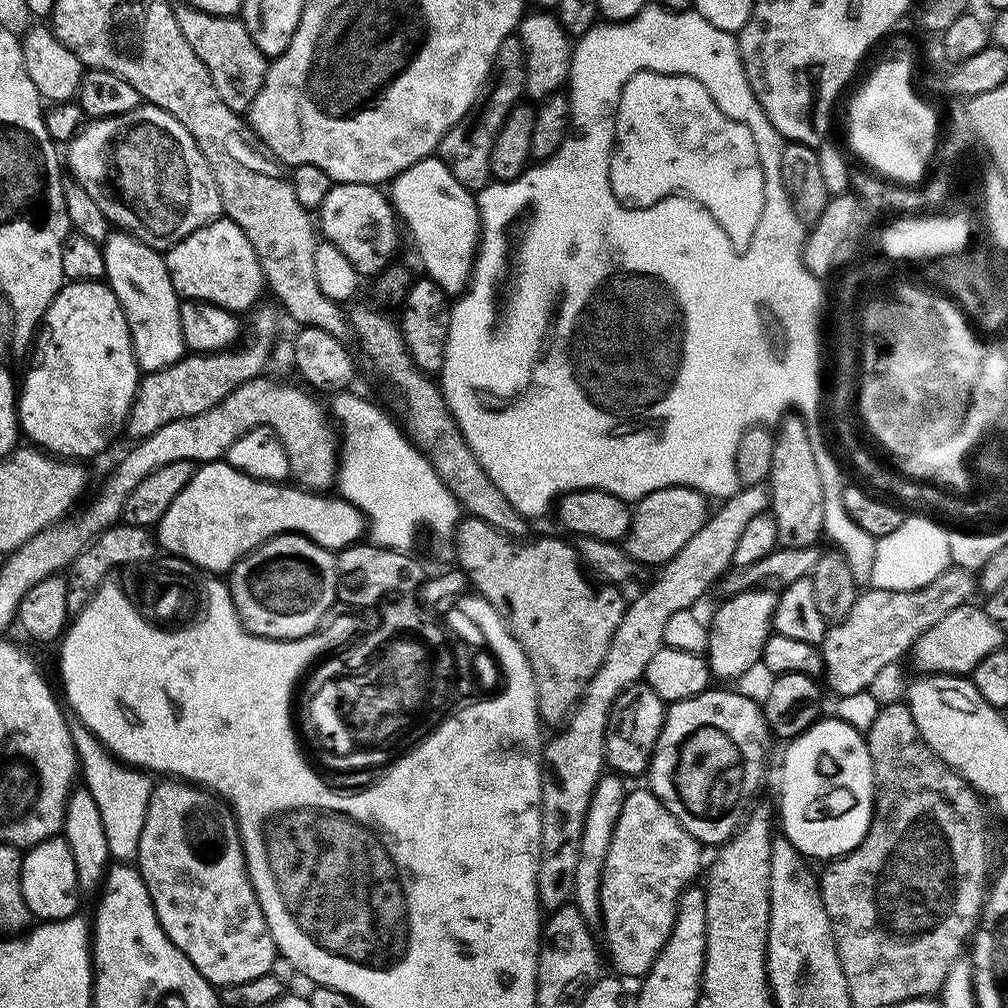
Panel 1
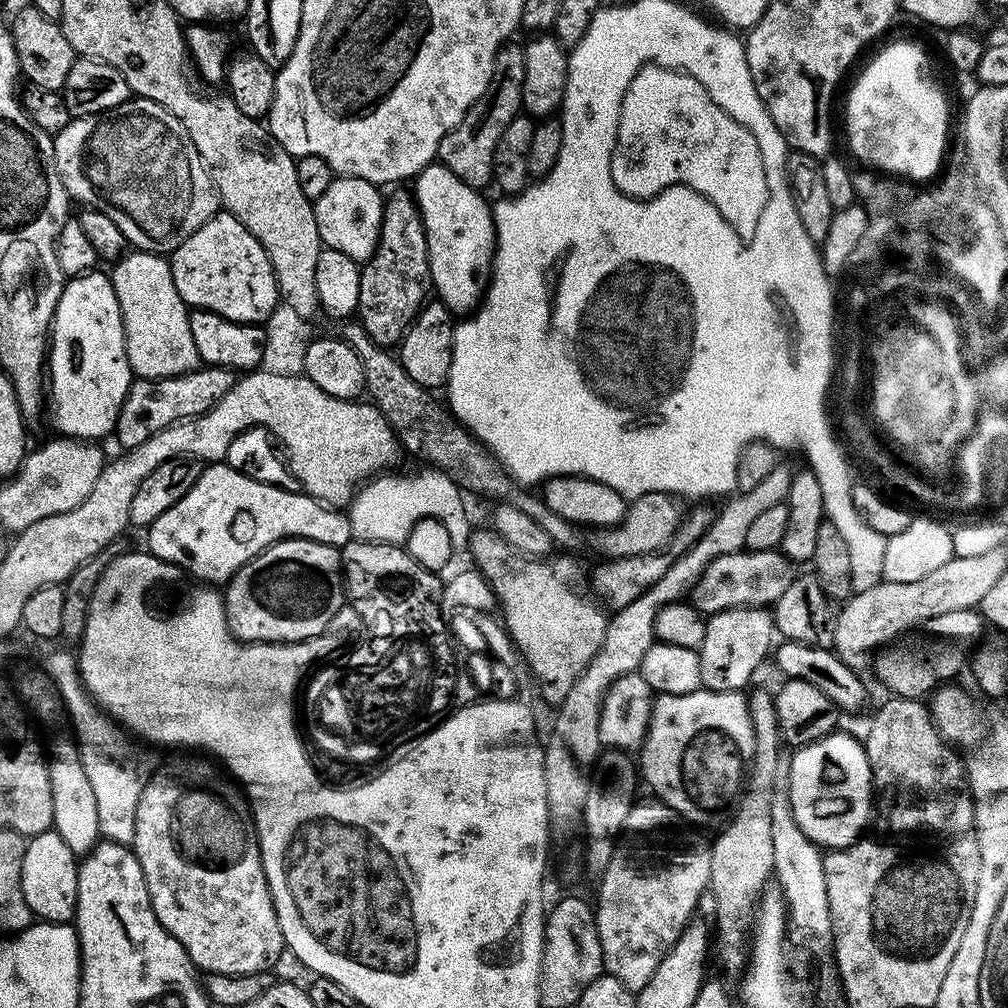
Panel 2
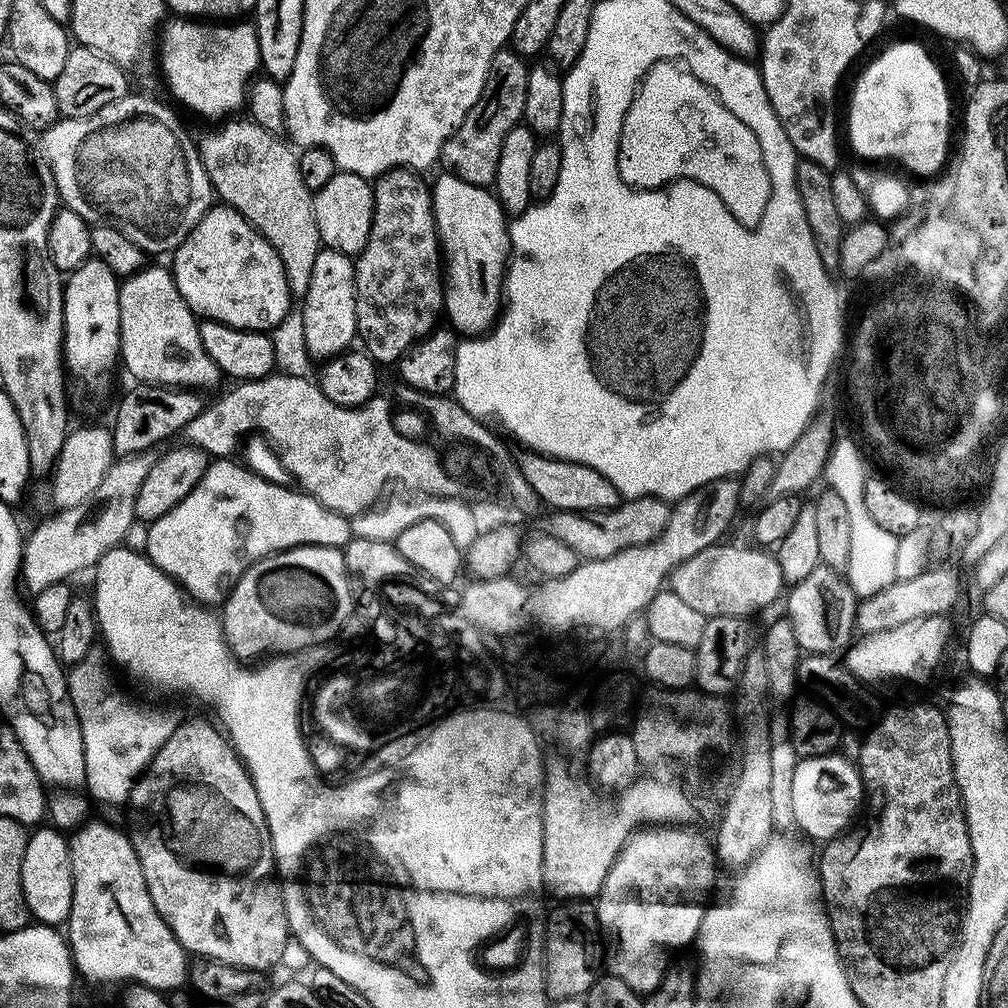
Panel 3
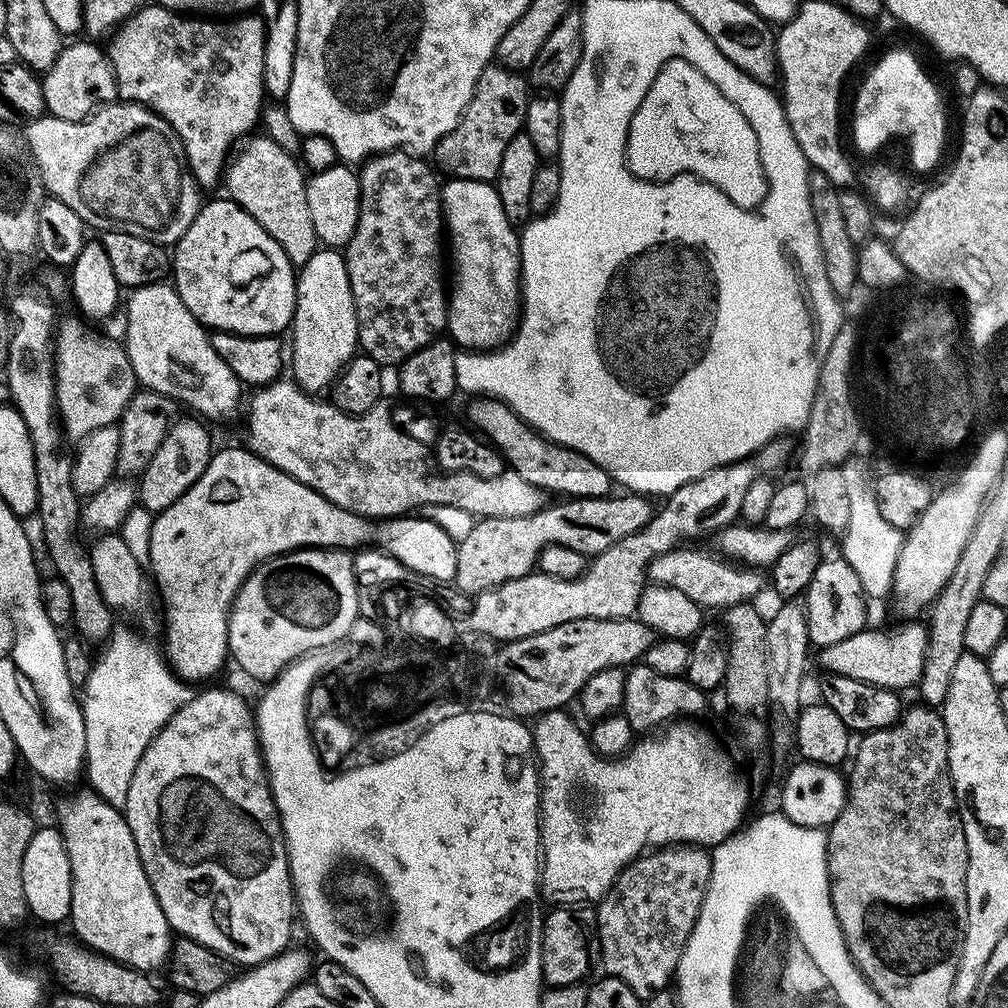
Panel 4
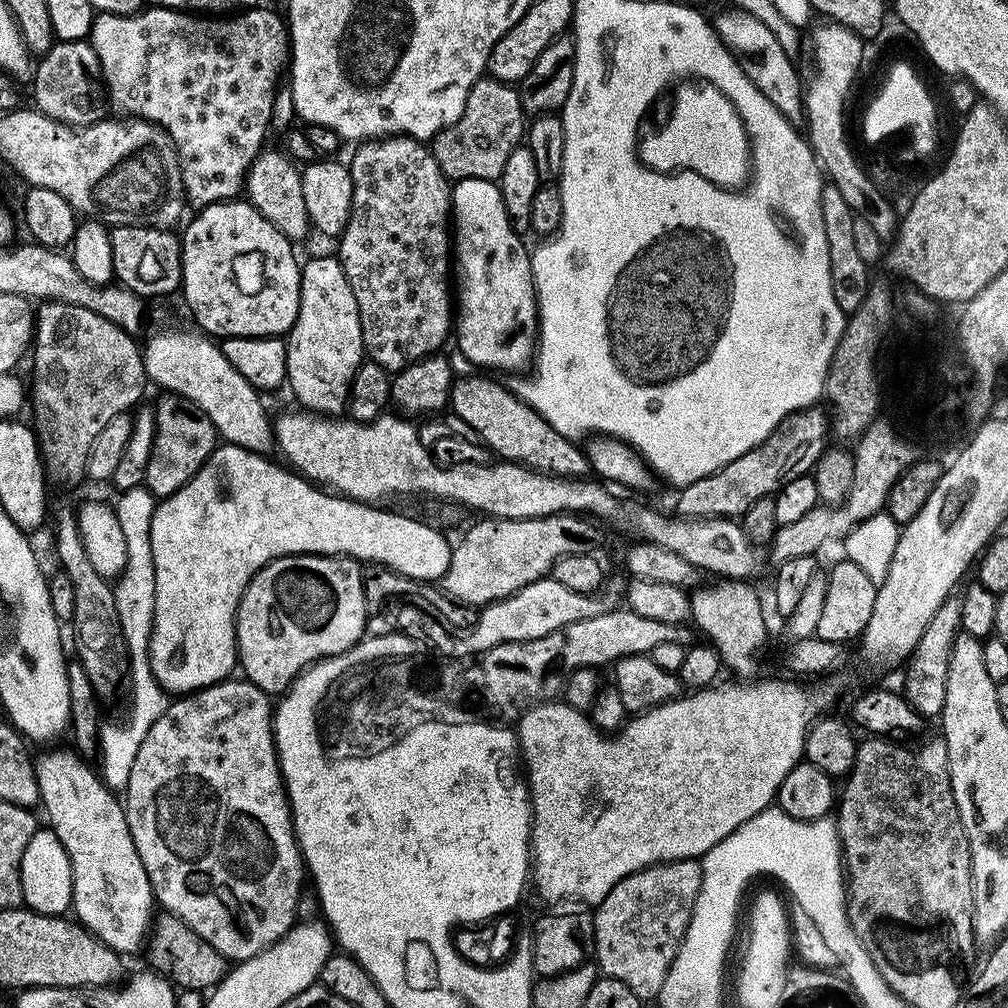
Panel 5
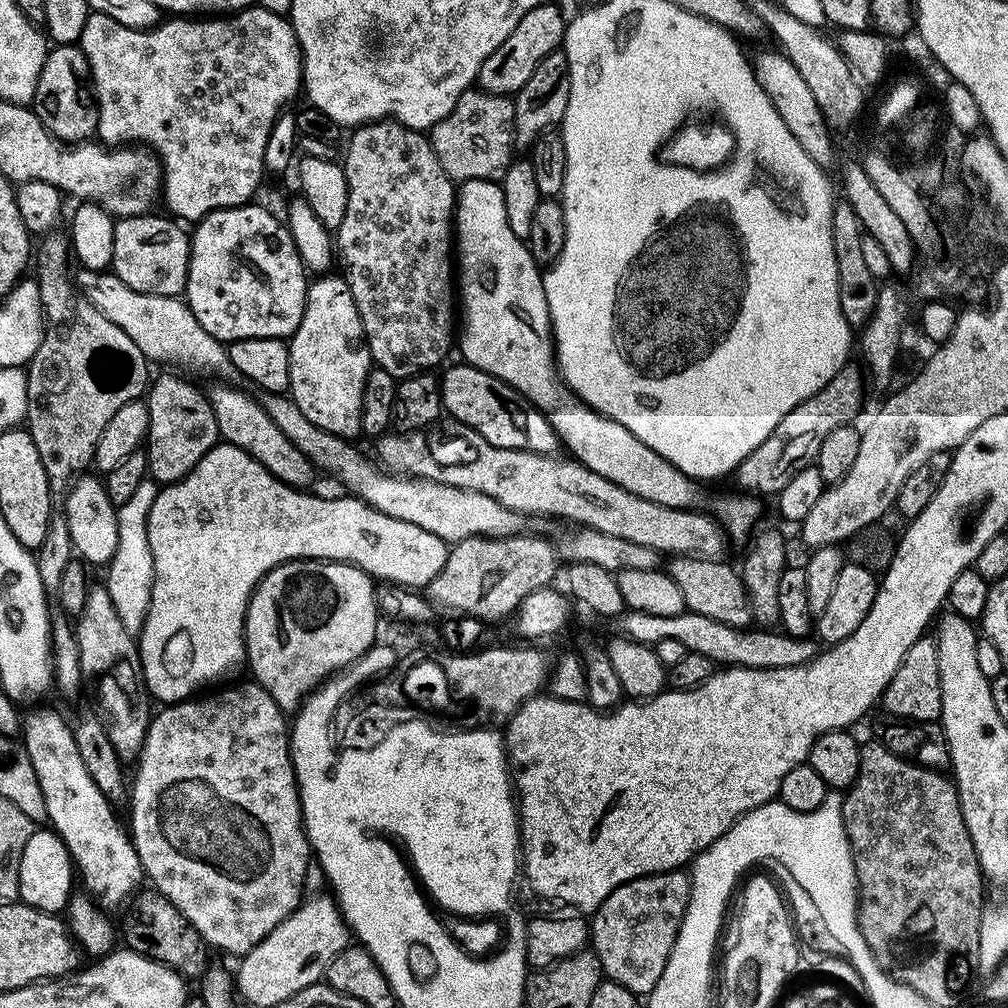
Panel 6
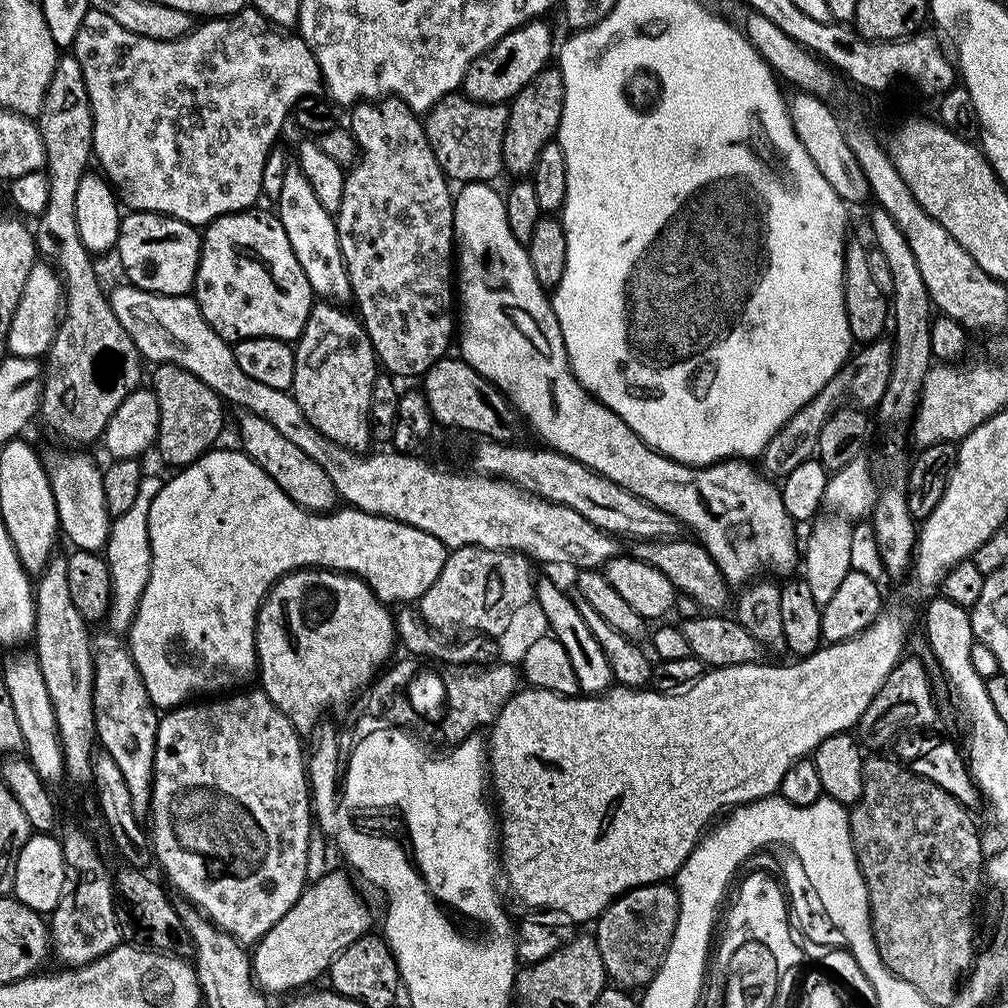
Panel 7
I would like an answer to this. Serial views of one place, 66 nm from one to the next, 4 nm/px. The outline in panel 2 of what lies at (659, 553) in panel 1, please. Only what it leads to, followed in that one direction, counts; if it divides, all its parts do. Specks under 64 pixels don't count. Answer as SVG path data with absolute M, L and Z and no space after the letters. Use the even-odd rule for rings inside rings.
M651 492L637 496L629 503L621 524L615 524L613 528L598 528L591 533L591 547L597 548L608 560L665 551L686 515L685 509L680 509L680 504L681 501L671 492Z

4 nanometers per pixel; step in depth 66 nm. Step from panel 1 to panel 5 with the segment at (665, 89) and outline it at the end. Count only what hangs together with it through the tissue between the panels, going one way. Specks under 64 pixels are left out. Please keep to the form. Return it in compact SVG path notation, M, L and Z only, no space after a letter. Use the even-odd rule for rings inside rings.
M680 82L671 92L668 117L639 137L640 163L654 172L693 172L720 188L743 189L750 179L750 153L748 132L736 107L722 90L707 82Z

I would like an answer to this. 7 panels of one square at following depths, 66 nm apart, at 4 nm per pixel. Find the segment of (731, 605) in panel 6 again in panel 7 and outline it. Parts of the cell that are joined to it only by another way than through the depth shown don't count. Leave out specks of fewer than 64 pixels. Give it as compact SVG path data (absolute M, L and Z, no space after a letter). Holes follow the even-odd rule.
M673 538L670 540L637 540L630 548L631 555L638 556L642 562L654 566L654 570L662 570L666 578L676 587L677 593L689 596L696 604L701 604L704 610L724 610L730 604L728 592L730 586L718 570L714 558L695 539Z

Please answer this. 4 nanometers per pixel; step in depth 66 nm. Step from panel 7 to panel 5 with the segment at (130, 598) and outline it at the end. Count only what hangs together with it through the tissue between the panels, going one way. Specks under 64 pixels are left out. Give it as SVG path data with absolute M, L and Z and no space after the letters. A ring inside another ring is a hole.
M143 486L120 492L117 497L114 511L126 542L126 566L115 581L112 593L118 606L118 622L128 647L132 701L128 704L128 717L125 720L101 723L98 775L109 788L123 790L130 782L130 769L134 767L134 758L138 758L138 746L142 746L142 738L146 738L150 726L162 718L170 703L170 696L154 678L148 657L150 634L154 626L154 550L150 550L150 522L154 518L158 500L150 489Z

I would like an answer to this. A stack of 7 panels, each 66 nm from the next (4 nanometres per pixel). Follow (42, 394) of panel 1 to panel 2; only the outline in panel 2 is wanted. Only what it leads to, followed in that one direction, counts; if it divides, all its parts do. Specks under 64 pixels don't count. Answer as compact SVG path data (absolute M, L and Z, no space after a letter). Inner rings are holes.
M93 270L83 276L71 277L65 283L54 310L46 357L46 392L50 397L52 424L60 431L57 433L64 438L89 442L103 441L103 436L111 437L116 431L118 414L133 379L124 345L124 323L111 275L104 273L103 276L100 270Z

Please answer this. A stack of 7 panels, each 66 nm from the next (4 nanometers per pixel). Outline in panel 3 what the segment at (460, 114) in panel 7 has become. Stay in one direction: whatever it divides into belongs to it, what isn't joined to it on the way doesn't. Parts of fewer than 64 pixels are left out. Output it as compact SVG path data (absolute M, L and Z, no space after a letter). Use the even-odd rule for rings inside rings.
M503 54L494 55L490 62L486 62L475 98L458 126L436 151L435 163L440 163L445 177L471 184L491 185L494 170L498 170L498 154L502 154L503 143L524 123L526 86L530 79L529 73L524 72L527 72L525 65Z

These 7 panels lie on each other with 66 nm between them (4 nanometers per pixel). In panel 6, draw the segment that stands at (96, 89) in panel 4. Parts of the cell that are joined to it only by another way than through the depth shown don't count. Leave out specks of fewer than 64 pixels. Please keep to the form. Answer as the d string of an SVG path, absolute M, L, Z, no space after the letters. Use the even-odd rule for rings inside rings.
M58 44L49 51L46 62L42 66L42 74L38 74L38 86L34 90L30 107L45 130L61 142L84 142L97 135L98 110L92 86L92 71L86 54L80 47L76 44Z

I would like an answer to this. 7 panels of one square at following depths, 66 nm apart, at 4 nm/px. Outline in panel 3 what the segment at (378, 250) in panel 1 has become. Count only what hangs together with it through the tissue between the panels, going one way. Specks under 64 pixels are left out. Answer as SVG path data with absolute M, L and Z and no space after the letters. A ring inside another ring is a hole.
M337 166L333 172L326 174L326 178L322 178L322 182L309 187L308 197L314 206L314 222L318 226L321 245L353 258L359 256L366 246L370 222L374 218L374 204L368 196L365 177Z

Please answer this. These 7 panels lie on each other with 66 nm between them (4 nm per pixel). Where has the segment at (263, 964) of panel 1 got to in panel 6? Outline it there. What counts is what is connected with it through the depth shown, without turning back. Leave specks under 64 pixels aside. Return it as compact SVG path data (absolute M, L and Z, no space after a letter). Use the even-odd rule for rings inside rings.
M247 682L237 688L224 688L205 700L189 698L178 704L161 707L160 713L153 715L148 721L148 733L144 745L140 748L136 777L130 780L130 809L132 808L132 824L130 835L132 844L140 859L145 877L151 887L170 898L178 910L202 934L202 938L213 949L221 948L224 952L249 952L274 926L278 926L286 917L299 908L304 892L304 879L308 876L308 860L310 864L310 849L308 835L304 832L304 819L300 813L300 791L296 788L296 775L292 765L292 745L290 743L290 724L286 713L266 694L261 684Z

